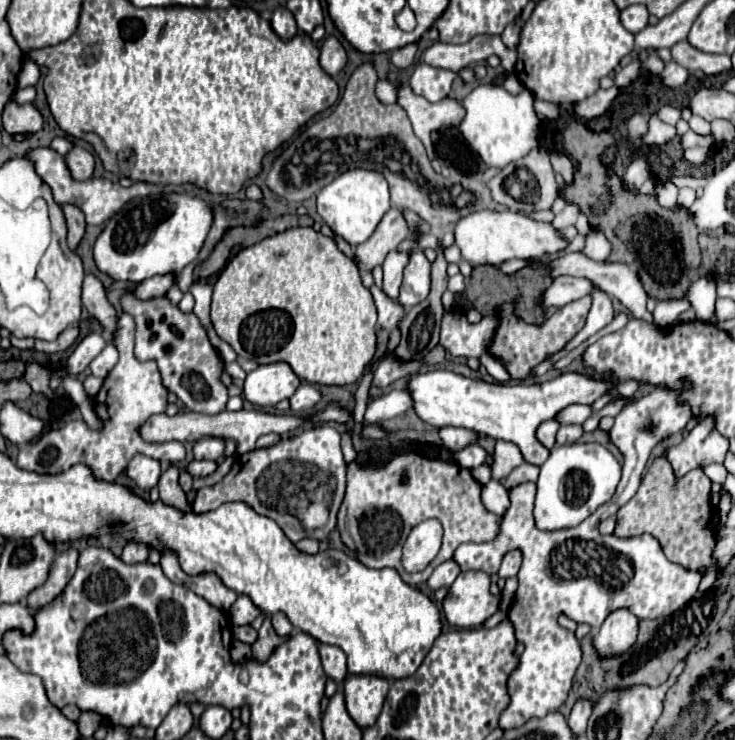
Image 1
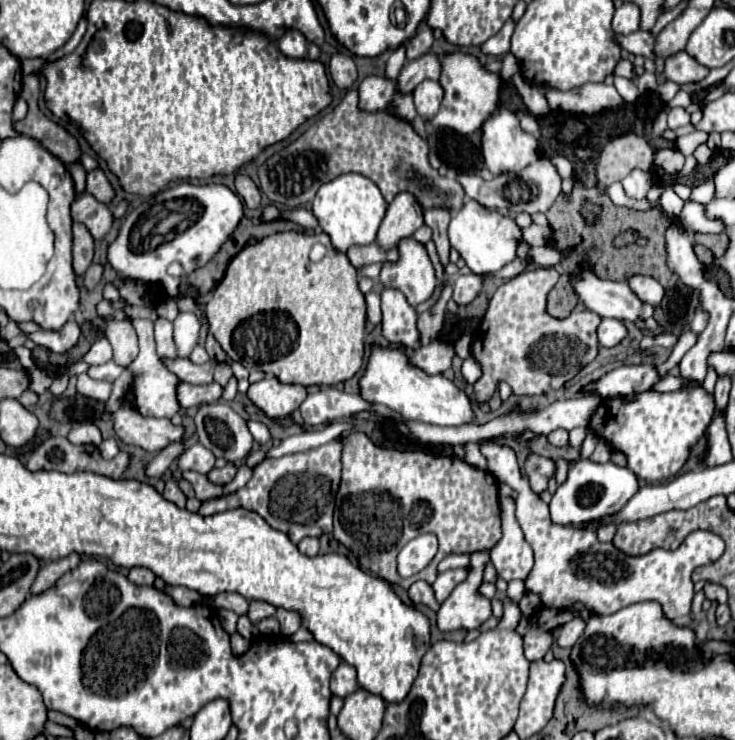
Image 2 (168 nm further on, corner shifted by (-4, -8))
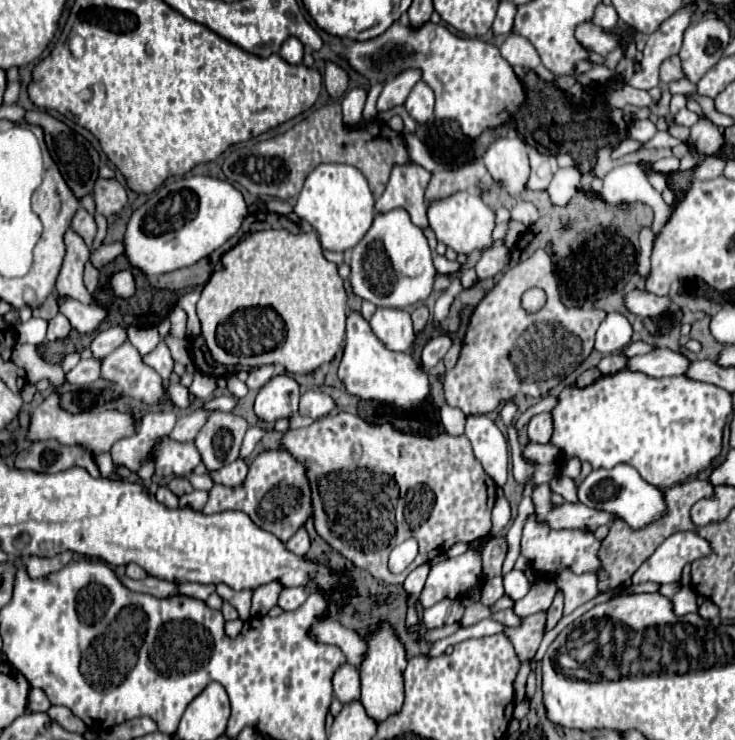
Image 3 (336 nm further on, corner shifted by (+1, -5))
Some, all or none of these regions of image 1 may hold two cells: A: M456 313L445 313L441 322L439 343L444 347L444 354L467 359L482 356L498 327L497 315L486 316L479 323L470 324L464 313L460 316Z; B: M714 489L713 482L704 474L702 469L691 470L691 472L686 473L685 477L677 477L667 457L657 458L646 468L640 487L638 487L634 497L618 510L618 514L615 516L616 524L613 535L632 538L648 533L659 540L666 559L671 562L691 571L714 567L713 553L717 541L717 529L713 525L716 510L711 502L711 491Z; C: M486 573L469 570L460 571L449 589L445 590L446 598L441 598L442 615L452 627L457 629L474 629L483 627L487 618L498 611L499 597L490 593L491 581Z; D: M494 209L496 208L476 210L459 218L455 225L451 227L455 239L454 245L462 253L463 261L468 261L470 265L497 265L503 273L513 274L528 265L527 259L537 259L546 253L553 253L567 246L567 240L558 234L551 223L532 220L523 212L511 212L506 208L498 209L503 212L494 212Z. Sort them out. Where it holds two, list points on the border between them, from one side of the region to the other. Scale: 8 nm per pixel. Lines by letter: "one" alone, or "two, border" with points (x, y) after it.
A: one
B: one
C: one
D: two, border (525, 260), (514, 258), (497, 265)

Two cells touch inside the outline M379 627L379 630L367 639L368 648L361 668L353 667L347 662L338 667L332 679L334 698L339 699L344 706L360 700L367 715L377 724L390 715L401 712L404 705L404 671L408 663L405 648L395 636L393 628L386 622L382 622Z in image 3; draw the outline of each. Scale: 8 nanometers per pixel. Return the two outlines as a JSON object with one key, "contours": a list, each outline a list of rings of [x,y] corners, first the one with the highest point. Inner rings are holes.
{"contours":[[[[386,622],[379,625],[379,630],[368,637],[366,656],[363,657],[360,673],[360,702],[367,715],[379,724],[390,715],[401,712],[404,705],[404,671],[408,660],[405,648],[395,636],[393,628]]],[[[347,662],[338,667],[332,679],[334,698],[339,699],[345,706],[347,703],[360,700],[360,673],[359,669]]]]}

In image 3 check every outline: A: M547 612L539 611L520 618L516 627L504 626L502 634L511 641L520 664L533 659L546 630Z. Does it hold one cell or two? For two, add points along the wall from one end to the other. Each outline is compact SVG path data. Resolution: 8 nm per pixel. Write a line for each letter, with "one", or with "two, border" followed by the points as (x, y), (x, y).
A: one

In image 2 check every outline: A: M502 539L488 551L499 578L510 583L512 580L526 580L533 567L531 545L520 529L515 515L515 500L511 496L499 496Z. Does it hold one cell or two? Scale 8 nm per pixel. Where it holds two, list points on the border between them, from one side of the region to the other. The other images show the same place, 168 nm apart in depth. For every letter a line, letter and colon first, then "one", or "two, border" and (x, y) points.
A: one

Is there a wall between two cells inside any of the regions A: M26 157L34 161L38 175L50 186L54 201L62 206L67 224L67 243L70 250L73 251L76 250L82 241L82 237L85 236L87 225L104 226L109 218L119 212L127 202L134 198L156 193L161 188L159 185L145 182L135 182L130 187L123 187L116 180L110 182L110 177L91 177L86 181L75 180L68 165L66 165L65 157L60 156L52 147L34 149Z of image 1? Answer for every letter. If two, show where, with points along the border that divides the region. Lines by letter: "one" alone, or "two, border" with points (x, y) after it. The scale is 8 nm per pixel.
A: two, border (62, 206), (66, 203), (74, 204), (84, 215), (84, 221), (87, 224)

